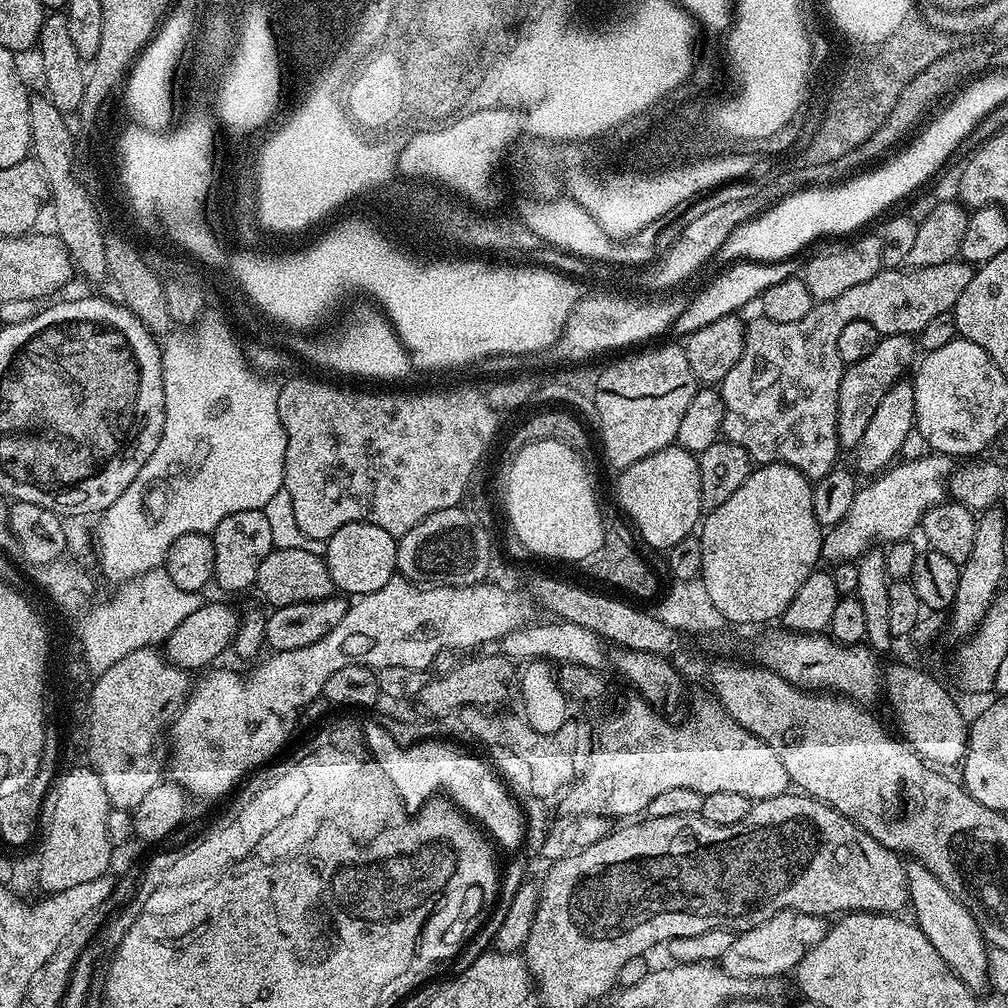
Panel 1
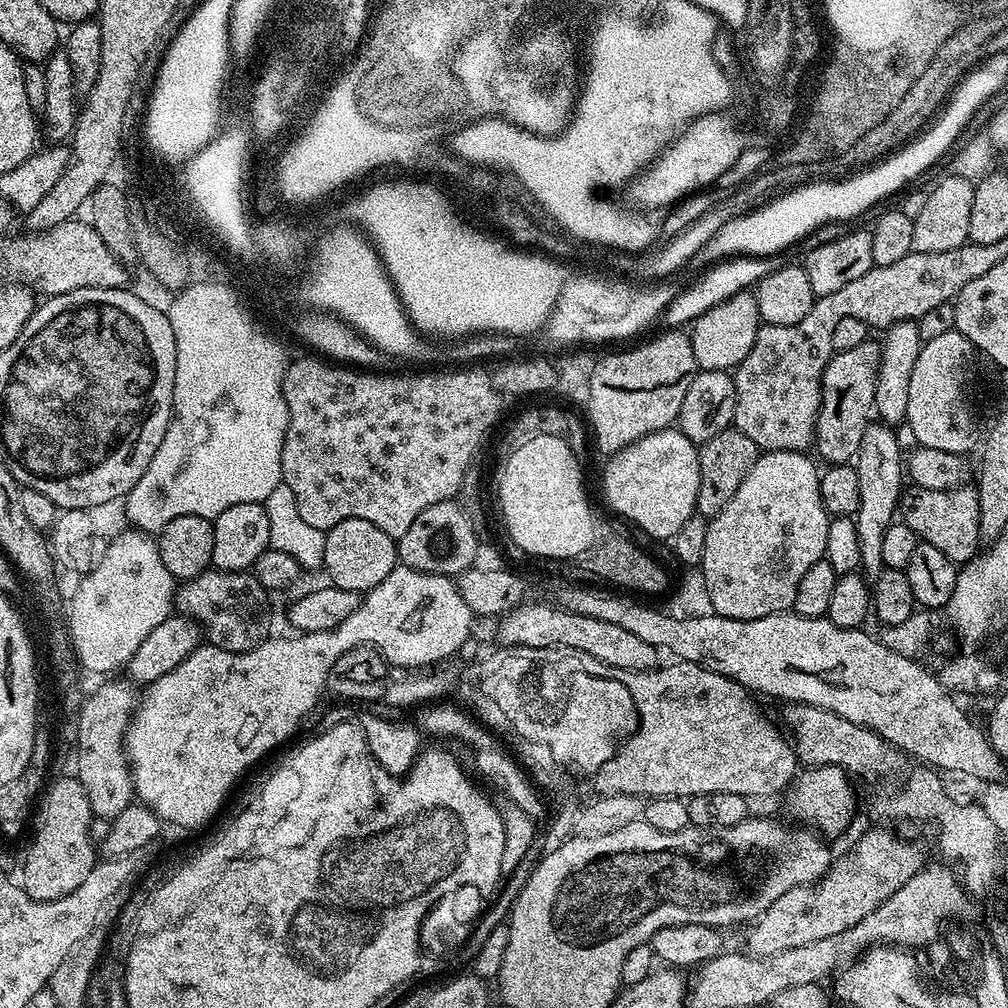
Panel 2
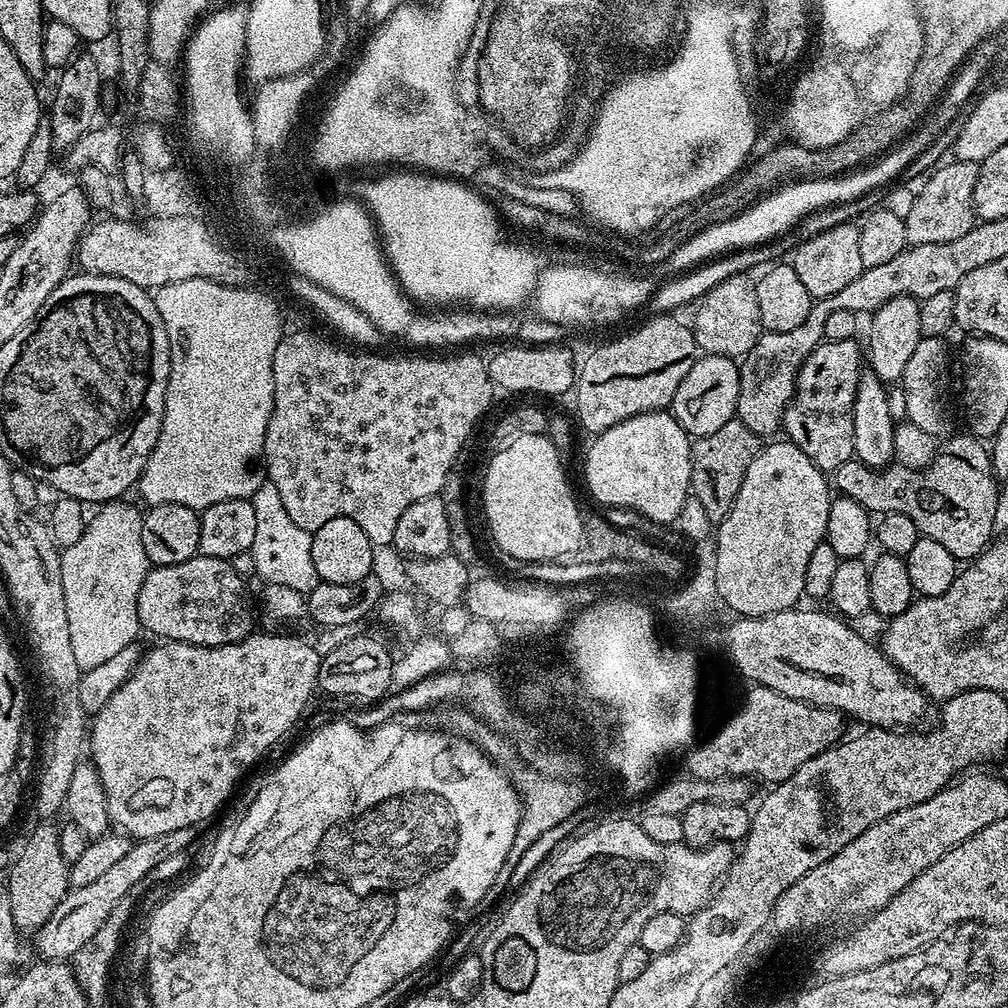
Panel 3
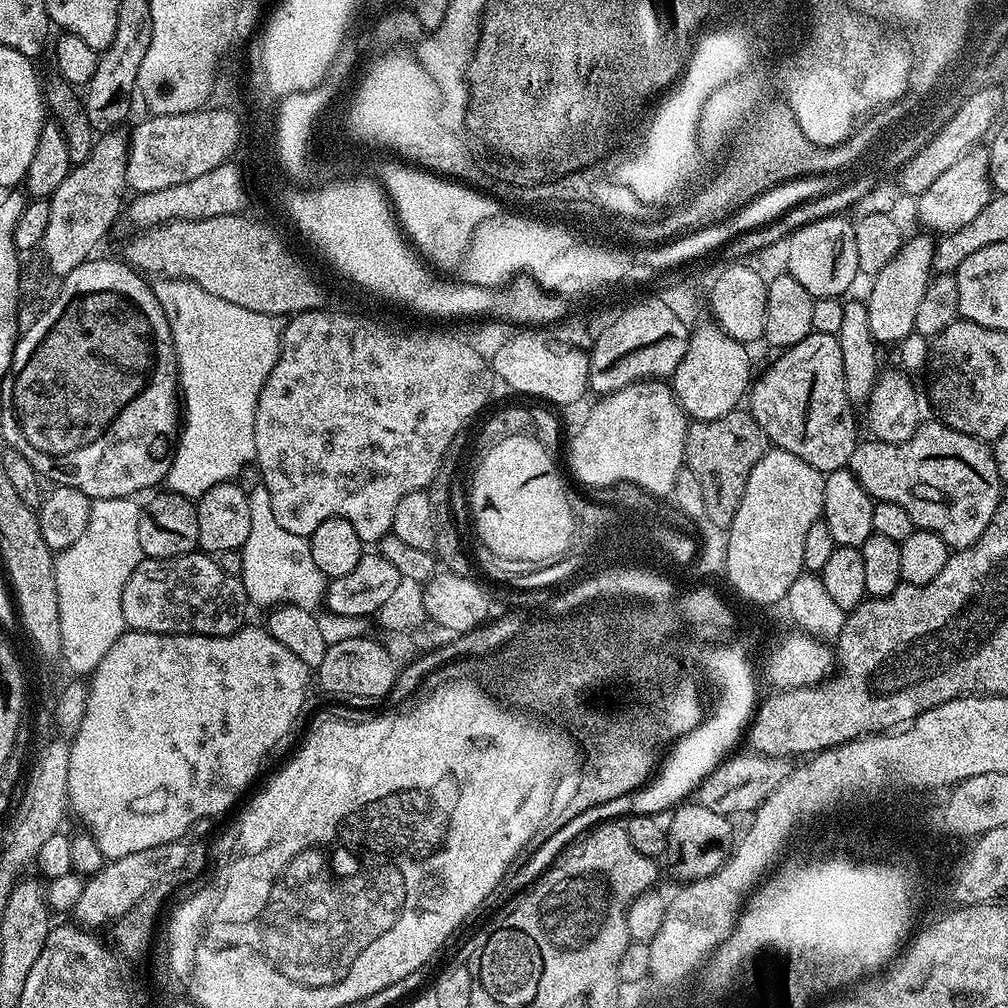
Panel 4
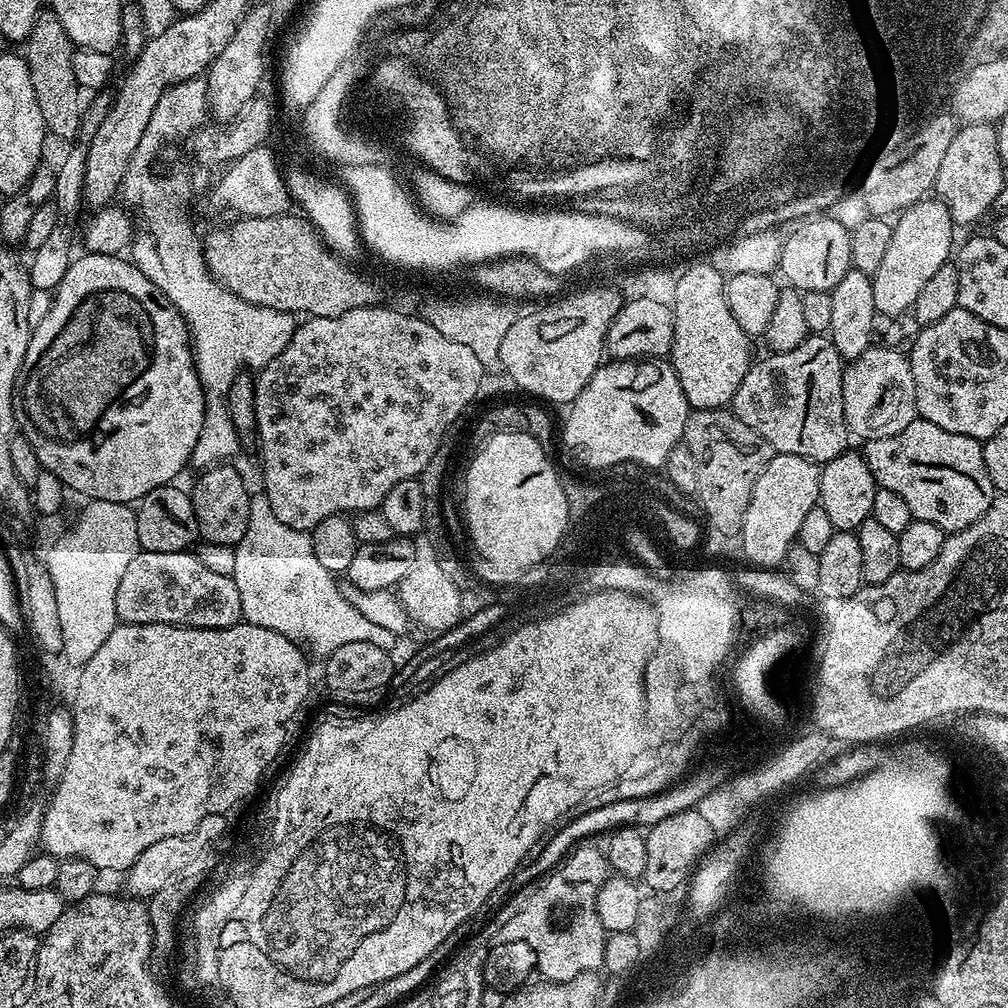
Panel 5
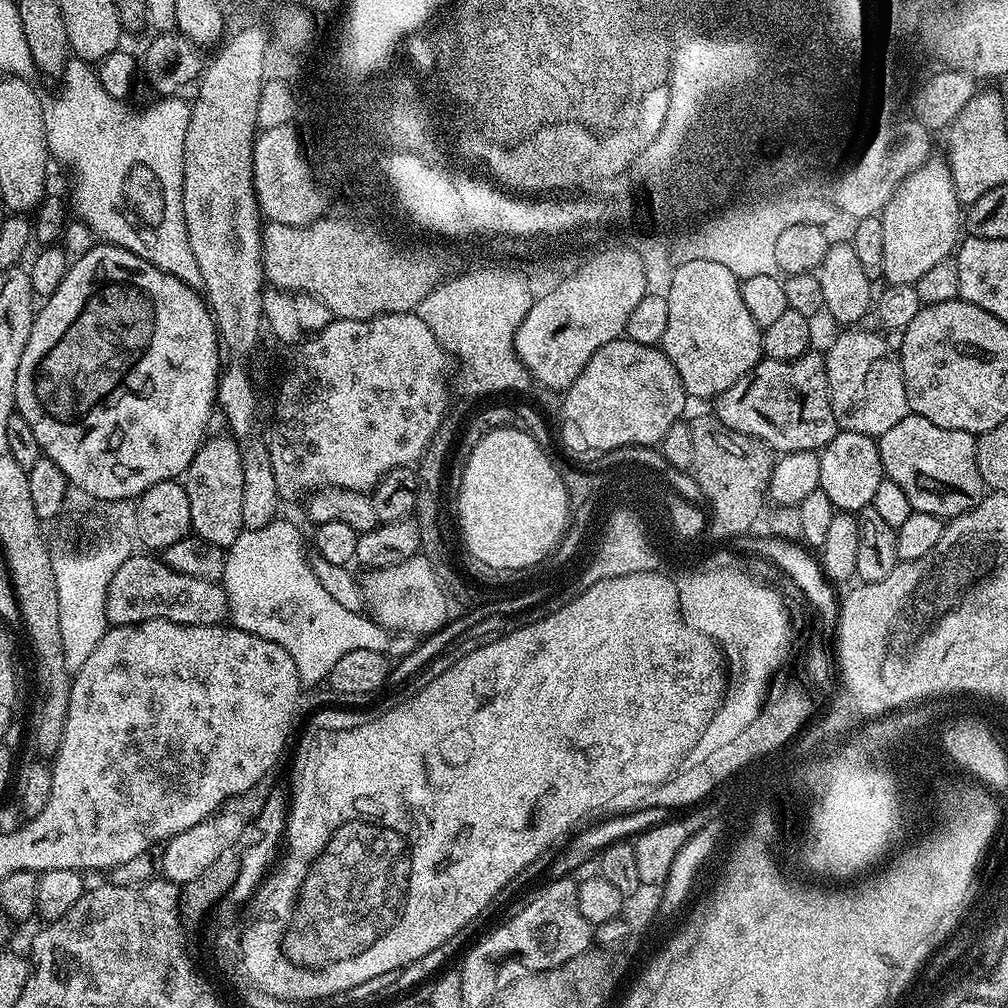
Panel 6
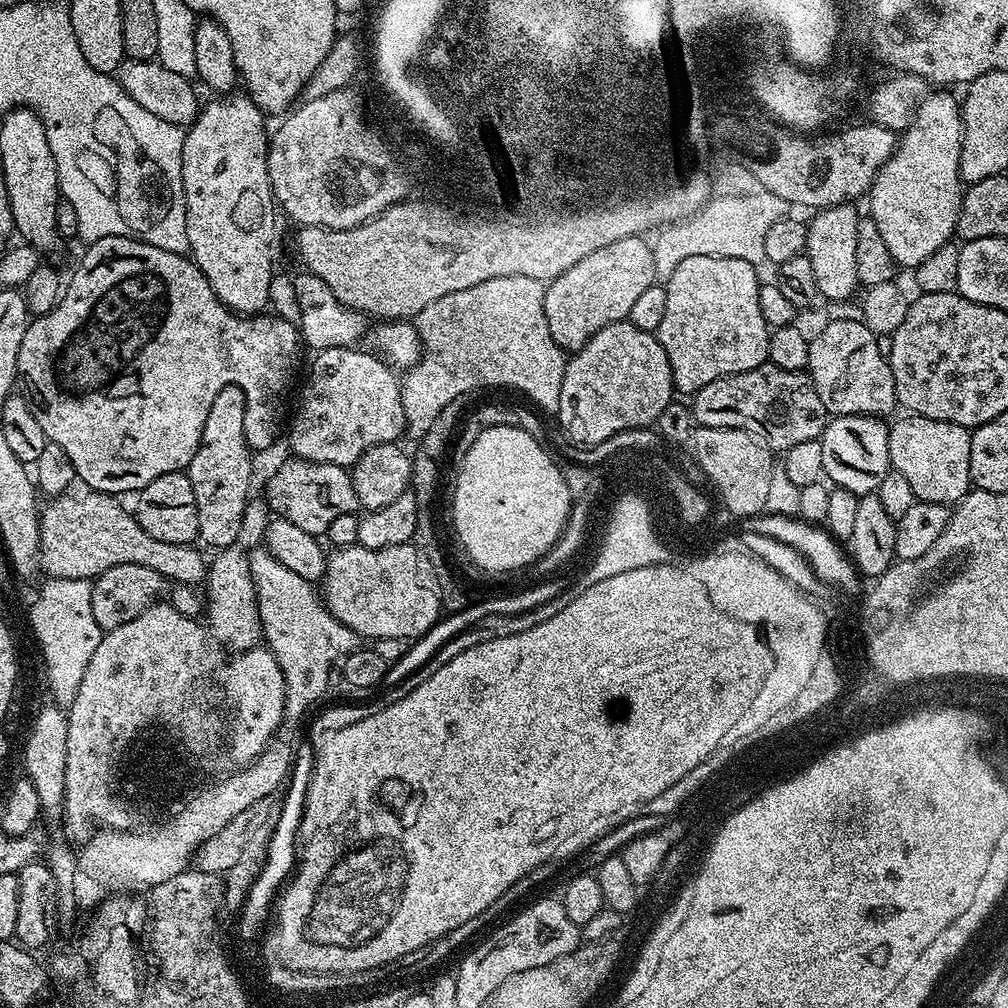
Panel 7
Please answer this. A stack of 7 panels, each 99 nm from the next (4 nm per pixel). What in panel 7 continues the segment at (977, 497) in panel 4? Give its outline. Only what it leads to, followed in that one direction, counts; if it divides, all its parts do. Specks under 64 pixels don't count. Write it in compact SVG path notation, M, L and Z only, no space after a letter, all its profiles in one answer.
M911 414L901 415L901 420L893 419L888 429L888 449L890 450L889 465L898 474L909 480L917 500L938 502L955 506L960 499L973 487L970 478L970 438L971 431L954 422L942 422L925 416Z

